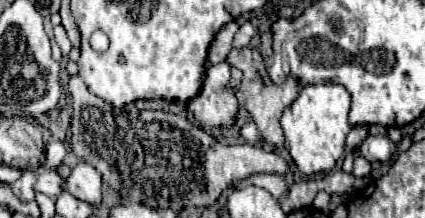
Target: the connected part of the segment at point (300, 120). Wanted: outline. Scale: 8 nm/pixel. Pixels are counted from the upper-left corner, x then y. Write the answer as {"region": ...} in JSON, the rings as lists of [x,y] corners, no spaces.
{"region":[[[323,82],[303,86],[295,102],[283,112],[281,128],[285,132],[291,158],[301,174],[309,176],[317,172],[329,172],[335,168],[335,164],[343,156],[345,136],[351,130],[347,122],[349,106],[351,106],[351,94],[347,94],[343,86]]]}

